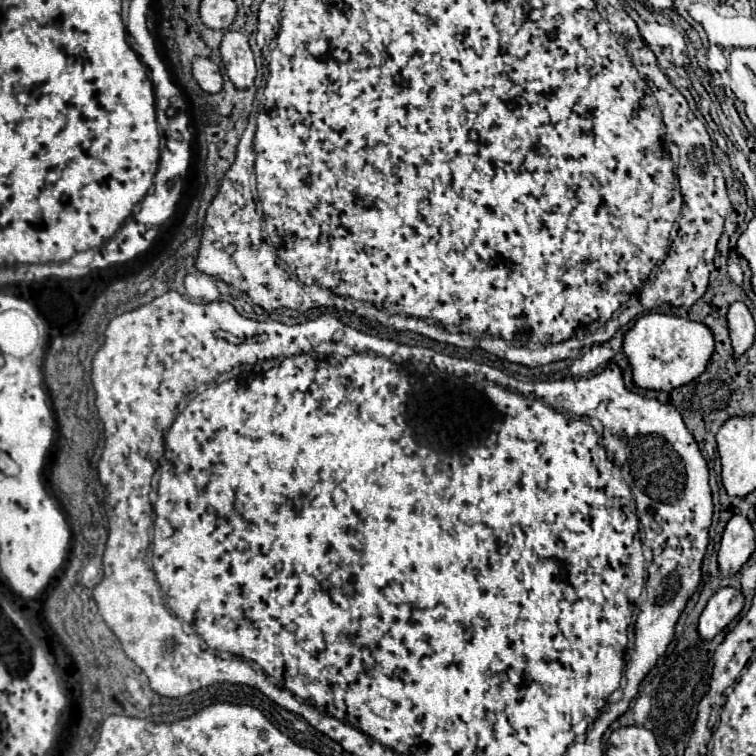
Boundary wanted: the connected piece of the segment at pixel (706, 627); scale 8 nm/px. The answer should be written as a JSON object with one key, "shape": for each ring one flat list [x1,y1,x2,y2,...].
{"shape":[[724,587,718,593,712,595,708,605,704,607,700,615,698,633,702,639,712,639,716,633,720,633,740,611,744,609,744,595,740,589]]}

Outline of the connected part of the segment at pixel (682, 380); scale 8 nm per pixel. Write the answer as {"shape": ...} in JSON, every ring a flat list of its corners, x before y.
{"shape":[[648,313,626,333,624,353,632,365,634,385,642,389,670,391,702,375,714,353,714,335,704,323,664,313]]}

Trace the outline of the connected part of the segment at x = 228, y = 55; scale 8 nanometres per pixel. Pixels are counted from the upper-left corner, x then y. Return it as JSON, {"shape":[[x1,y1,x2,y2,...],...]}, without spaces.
{"shape":[[226,31,226,35,222,37,220,53,230,81,238,89,250,87,256,77,256,65,254,53,248,43,248,35,242,31]]}

